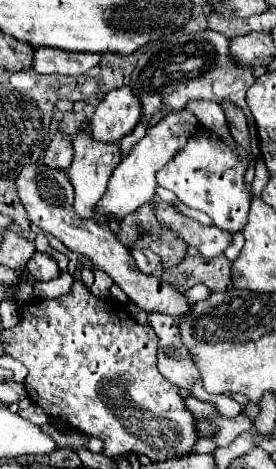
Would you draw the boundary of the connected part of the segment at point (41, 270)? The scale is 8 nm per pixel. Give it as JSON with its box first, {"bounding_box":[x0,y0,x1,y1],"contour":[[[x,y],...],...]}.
{"bounding_box":[29,253,61,281],"contour":[[[35,253],[29,263],[29,273],[37,279],[37,281],[51,281],[51,279],[57,279],[61,275],[59,267],[57,267],[57,261],[45,253]]]}

